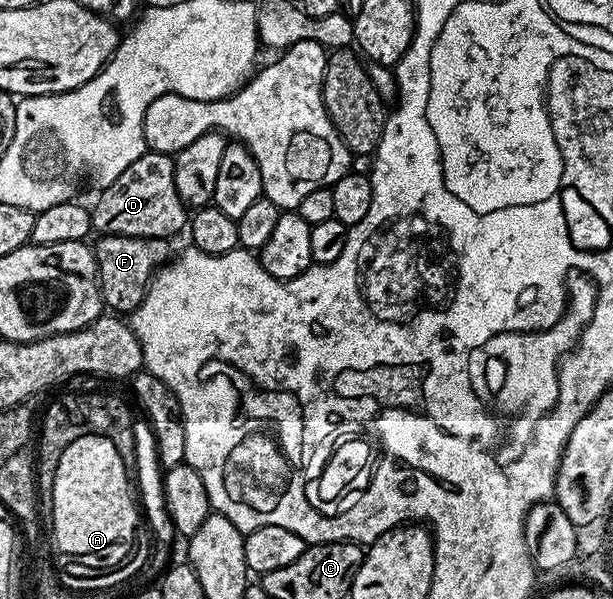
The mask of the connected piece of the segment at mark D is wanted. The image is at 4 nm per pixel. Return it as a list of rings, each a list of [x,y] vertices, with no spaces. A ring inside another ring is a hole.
[[[153,149],[141,155],[112,185],[101,188],[98,204],[92,207],[92,227],[98,235],[131,235],[149,239],[170,239],[188,227],[188,209],[176,193],[174,160]]]

